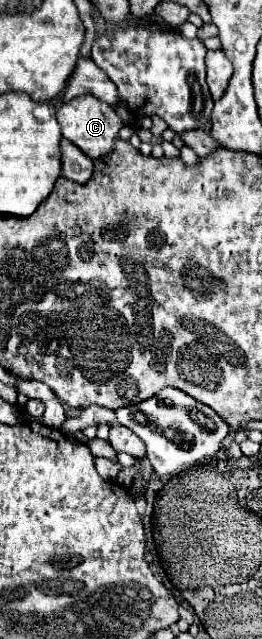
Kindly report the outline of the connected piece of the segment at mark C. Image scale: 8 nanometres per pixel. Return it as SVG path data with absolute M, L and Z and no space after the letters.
M81 95L77 99L71 99L57 111L57 121L61 127L61 133L67 141L77 145L89 159L103 161L109 151L113 151L113 143L117 139L119 129L123 127L121 117L115 113L113 105L93 97L93 95Z

